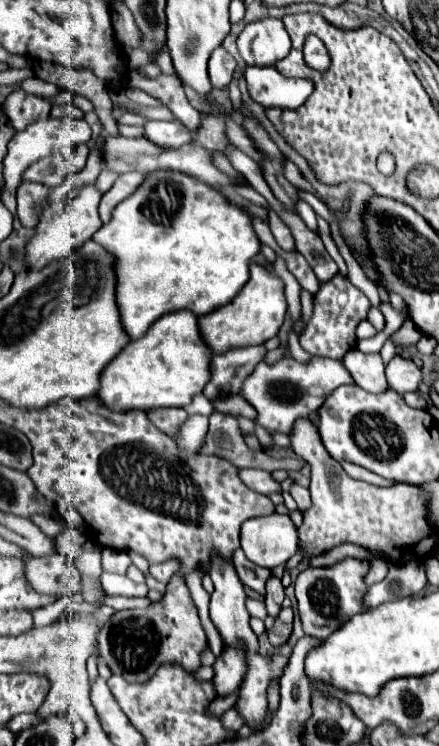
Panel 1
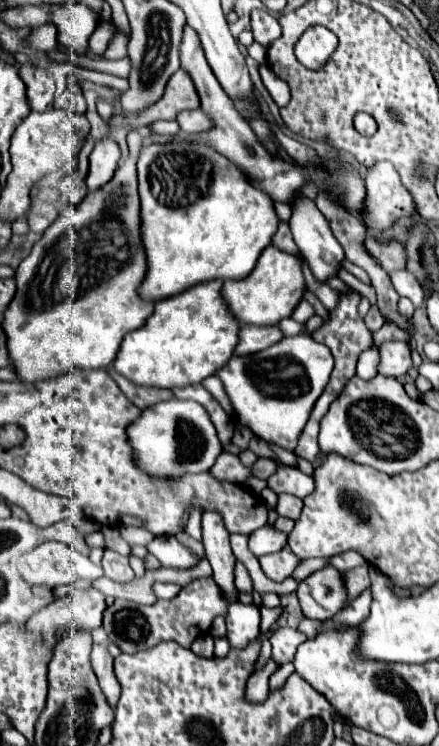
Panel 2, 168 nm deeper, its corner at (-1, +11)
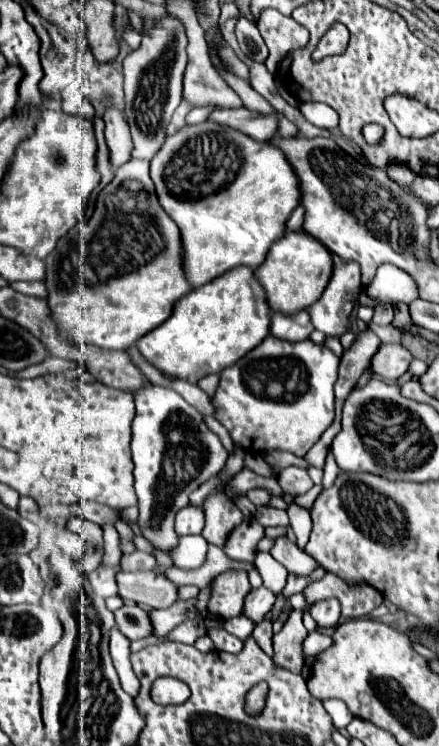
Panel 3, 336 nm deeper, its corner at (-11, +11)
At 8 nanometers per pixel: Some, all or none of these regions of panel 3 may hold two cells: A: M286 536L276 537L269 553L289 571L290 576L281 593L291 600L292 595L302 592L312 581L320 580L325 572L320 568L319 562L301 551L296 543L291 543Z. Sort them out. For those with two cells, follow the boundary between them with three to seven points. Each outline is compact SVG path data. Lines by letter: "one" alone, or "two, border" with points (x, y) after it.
A: two, border (319, 568), (315, 568), (308, 574), (293, 572), (290, 575)

